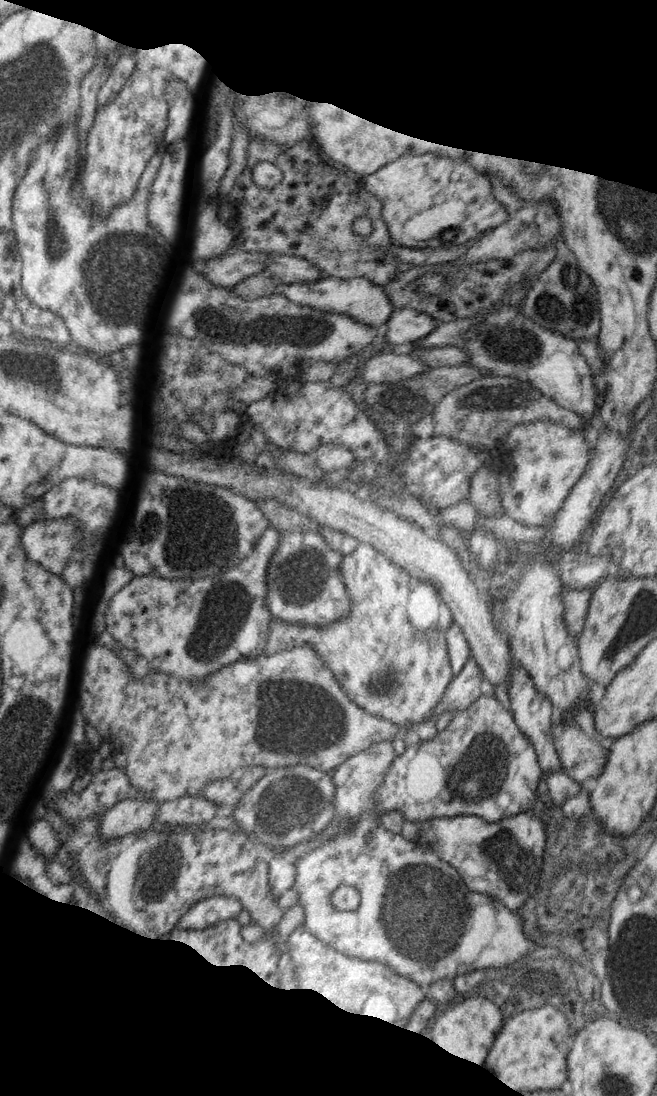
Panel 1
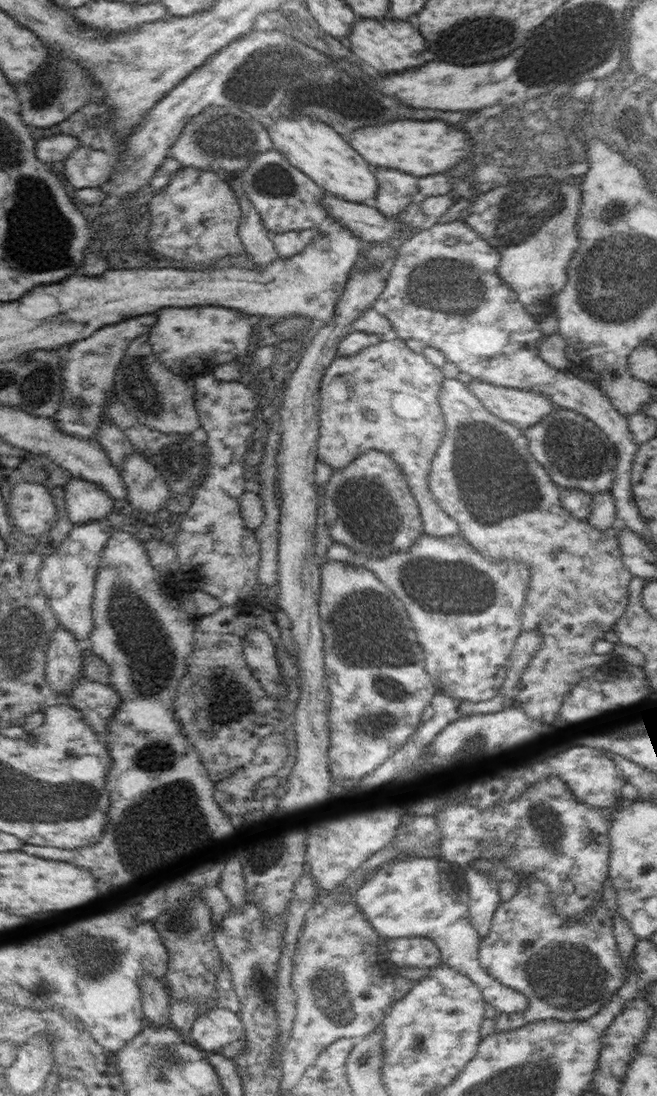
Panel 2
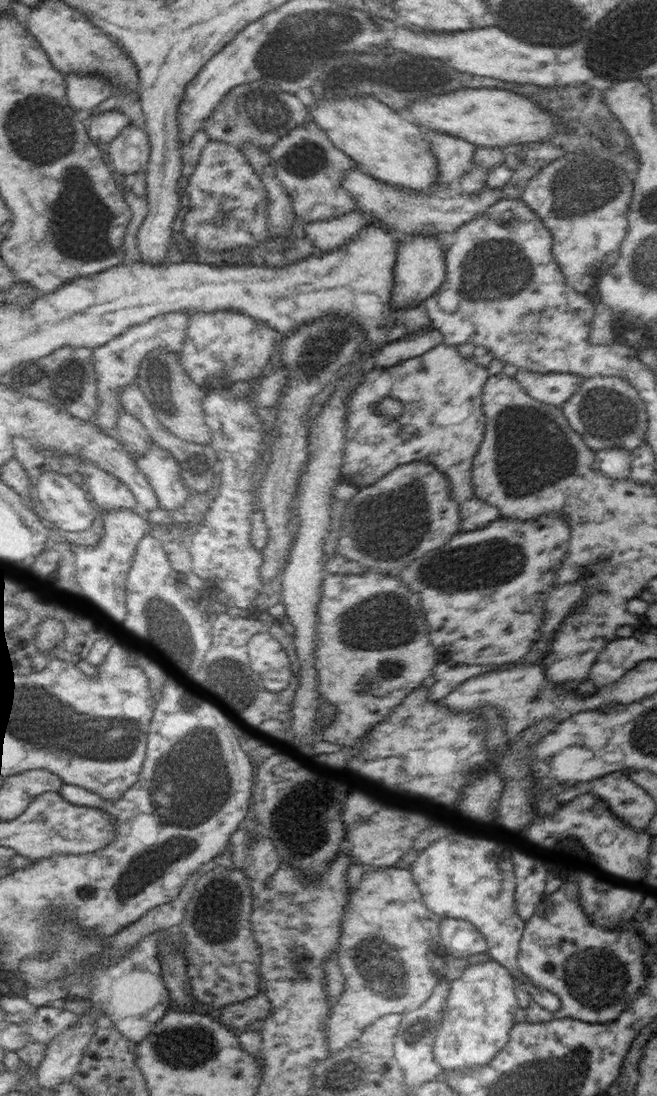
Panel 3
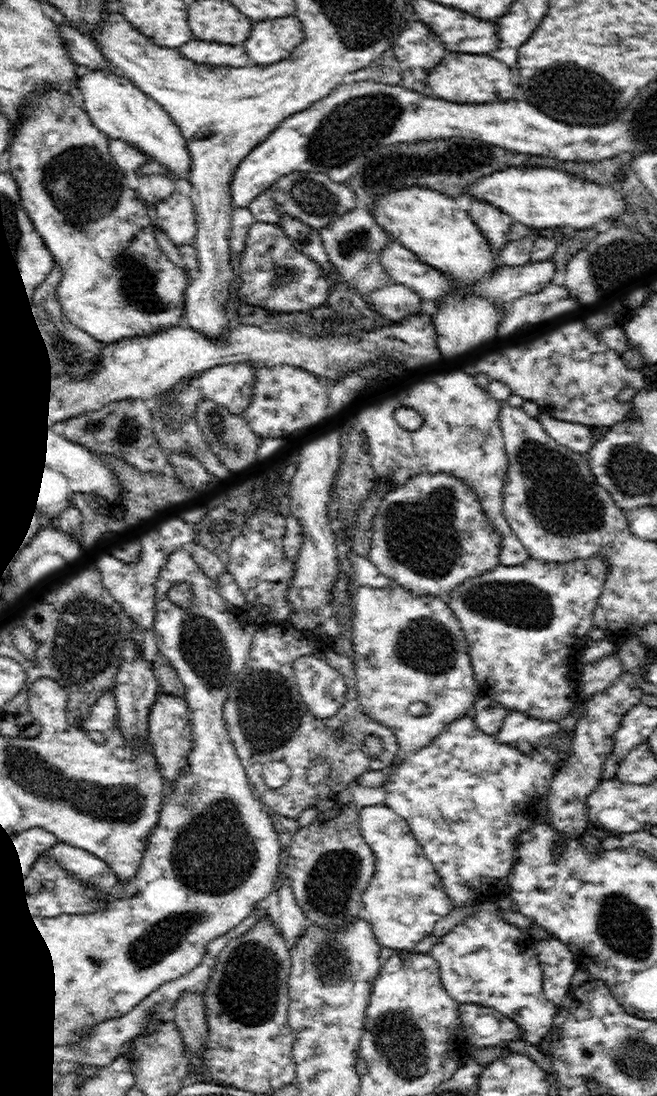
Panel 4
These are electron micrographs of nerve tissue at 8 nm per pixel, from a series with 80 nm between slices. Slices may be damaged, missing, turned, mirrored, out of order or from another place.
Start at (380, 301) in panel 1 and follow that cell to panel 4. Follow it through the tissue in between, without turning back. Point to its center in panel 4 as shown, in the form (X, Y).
(133, 585)

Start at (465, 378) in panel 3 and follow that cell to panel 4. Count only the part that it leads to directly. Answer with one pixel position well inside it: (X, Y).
(462, 435)

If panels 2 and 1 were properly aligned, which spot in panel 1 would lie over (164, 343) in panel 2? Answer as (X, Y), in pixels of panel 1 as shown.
(550, 439)

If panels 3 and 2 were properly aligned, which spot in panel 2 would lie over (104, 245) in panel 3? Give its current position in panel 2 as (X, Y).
(70, 255)

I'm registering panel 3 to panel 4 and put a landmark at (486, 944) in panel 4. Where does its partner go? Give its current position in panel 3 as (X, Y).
(467, 853)

